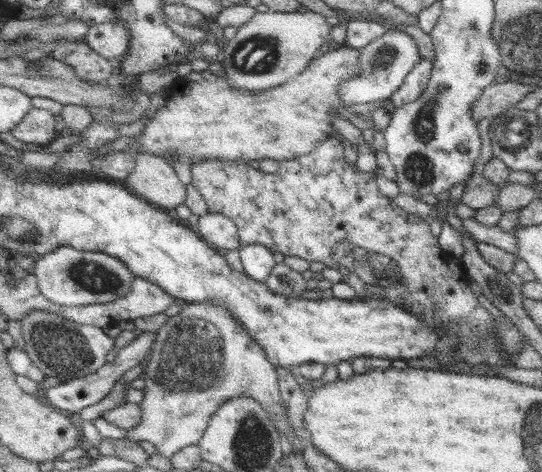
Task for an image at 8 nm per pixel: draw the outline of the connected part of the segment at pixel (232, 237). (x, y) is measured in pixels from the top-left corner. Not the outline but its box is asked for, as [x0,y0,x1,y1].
[197,214,242,251]

